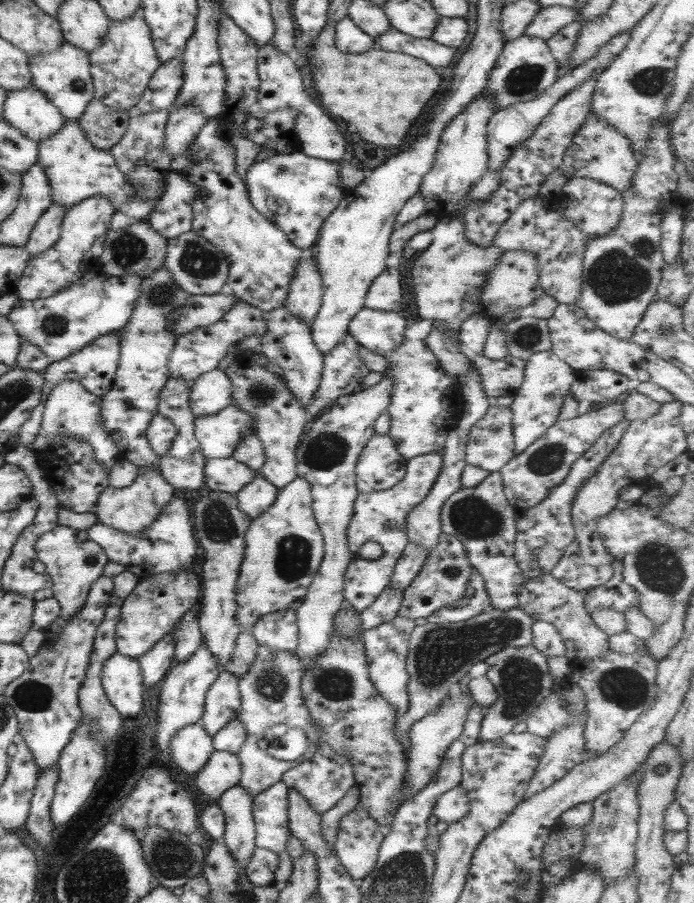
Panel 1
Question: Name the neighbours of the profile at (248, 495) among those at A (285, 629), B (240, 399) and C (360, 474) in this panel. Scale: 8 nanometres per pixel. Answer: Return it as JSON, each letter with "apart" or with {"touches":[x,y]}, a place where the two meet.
{"A":"apart","B":{"touches":[266,480]},"C":"apart"}

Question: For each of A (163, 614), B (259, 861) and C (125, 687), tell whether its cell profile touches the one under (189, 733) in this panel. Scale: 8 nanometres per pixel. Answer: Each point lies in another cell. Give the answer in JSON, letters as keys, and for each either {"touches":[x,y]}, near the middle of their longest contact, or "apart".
{"A":"apart","B":"apart","C":"apart"}

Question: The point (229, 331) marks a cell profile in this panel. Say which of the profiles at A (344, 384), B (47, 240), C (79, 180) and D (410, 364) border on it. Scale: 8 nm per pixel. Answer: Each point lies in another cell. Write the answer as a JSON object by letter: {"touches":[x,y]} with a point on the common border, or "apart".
{"A":"apart","B":"apart","C":"apart","D":"apart"}

